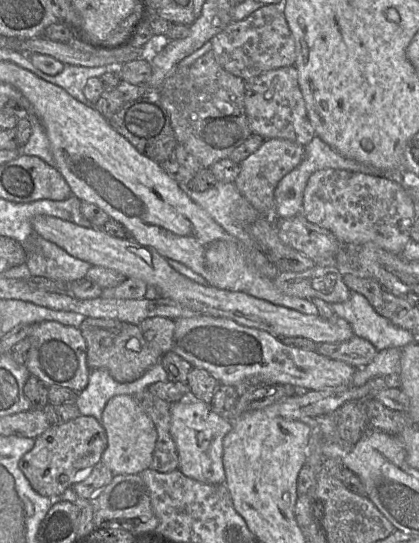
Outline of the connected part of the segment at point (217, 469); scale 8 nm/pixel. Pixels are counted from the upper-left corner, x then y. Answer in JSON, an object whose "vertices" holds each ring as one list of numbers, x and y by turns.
{"vertices":[[188,398,171,404,170,433,175,442,179,466,187,477,198,482,225,484,226,474,223,466,223,439,232,429,232,421,215,412,211,404]]}

